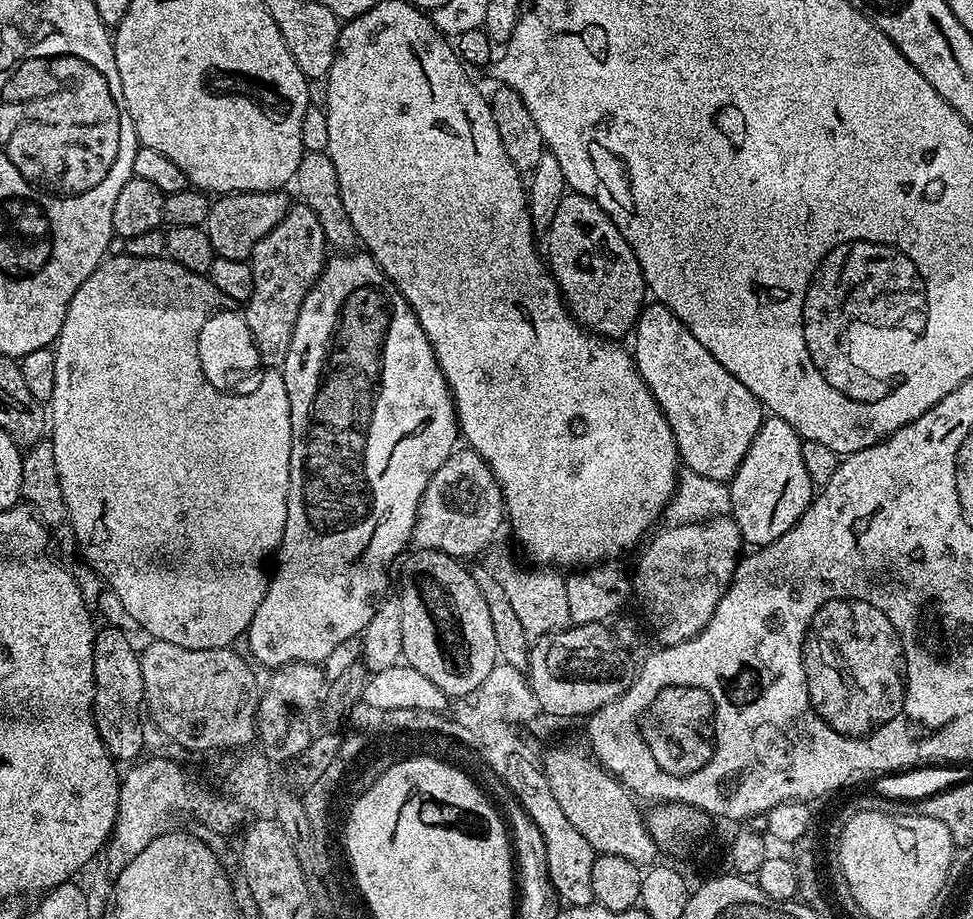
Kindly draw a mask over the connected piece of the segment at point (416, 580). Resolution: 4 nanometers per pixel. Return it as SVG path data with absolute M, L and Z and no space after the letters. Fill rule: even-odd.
M434 549L413 551L400 580L403 659L450 698L470 694L498 663L486 598L461 561Z

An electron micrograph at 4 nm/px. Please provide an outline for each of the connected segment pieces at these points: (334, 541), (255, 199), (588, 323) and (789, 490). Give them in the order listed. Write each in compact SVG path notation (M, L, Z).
M367 254L334 256L325 263L320 279L316 281L302 302L298 322L290 338L290 350L286 354L282 369L286 382L286 394L290 398L290 422L292 423L286 526L280 539L280 547L274 553L276 569L270 572L268 589L264 592L262 602L246 633L248 648L253 656L251 659L257 665L265 664L268 670L296 663L319 665L327 656L334 655L336 648L342 647L347 640L352 640L355 636L356 640L363 633L370 618L373 618L376 608L386 596L384 564L390 563L404 547L409 547L412 528L415 526L416 511L423 491L426 490L431 476L446 462L458 444L456 403L452 401L452 391L448 389L448 383L438 366L434 350L414 310L371 256Z
M287 191L275 192L233 192L220 194L209 203L208 221L202 225L210 238L210 246L214 246L217 256L234 258L235 260L248 260L254 246L282 222L288 213L290 199Z
M569 191L554 213L554 222L547 230L546 239L548 239L546 263L576 323L601 338L624 338L620 336L626 335L627 332L629 335L640 317L641 308L646 303L644 271L640 269L634 250L630 250L626 238L622 238L622 234L602 210L602 206L598 206L598 202L582 194Z
M769 415L762 422L754 442L750 442L750 450L746 450L738 470L732 475L728 484L732 503L730 516L736 521L745 545L759 546L782 538L782 534L795 526L811 504L814 485L802 462L801 439L790 422Z

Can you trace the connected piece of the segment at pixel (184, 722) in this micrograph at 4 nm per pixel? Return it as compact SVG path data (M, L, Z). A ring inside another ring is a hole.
M152 640L140 652L142 686L147 715L160 727L160 732L173 744L180 744L185 750L208 752L211 748L240 750L257 739L256 711L258 688L253 665L236 653L235 647L227 648L183 648L174 642Z

